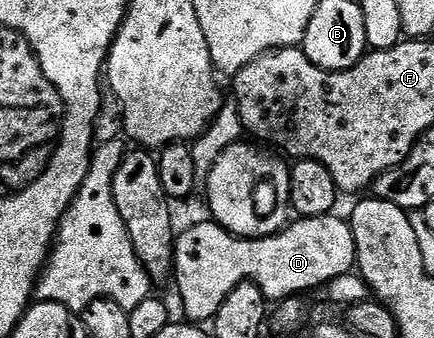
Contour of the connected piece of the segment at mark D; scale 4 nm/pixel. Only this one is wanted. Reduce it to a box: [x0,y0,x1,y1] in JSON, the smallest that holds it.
[174,214,356,320]

